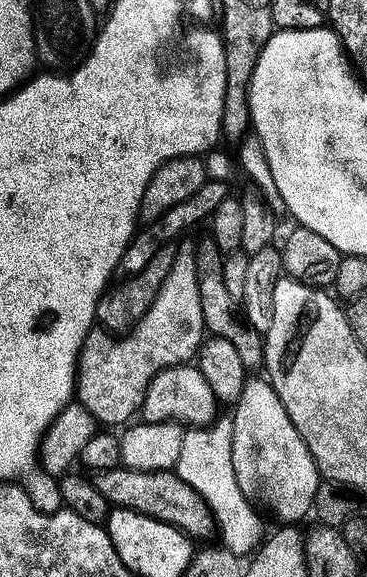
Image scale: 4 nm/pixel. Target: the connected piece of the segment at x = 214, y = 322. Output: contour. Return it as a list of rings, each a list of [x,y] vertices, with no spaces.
[[[205,236],[205,239],[200,243],[197,242],[195,247],[196,268],[200,280],[201,305],[203,307],[203,322],[205,323],[206,333],[210,337],[218,336],[227,342],[231,342],[231,346],[235,346],[235,351],[239,353],[239,359],[243,361],[245,369],[264,369],[265,336],[250,328],[242,305],[227,289],[224,278],[224,252],[222,252],[212,236]]]

